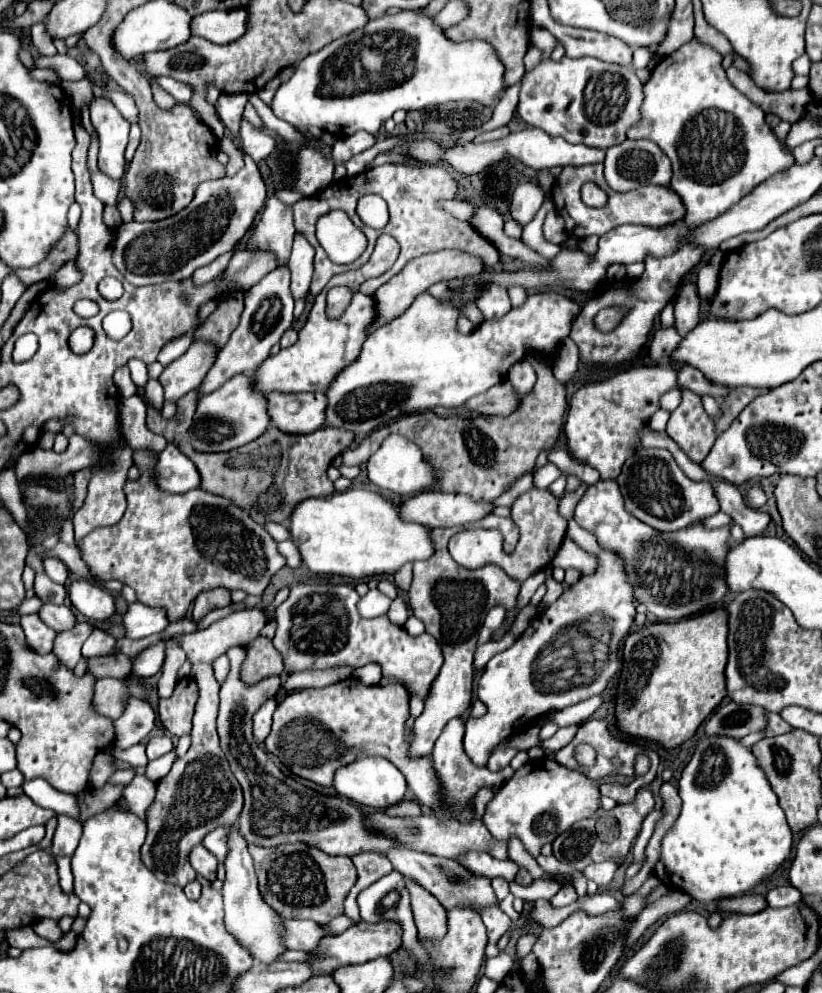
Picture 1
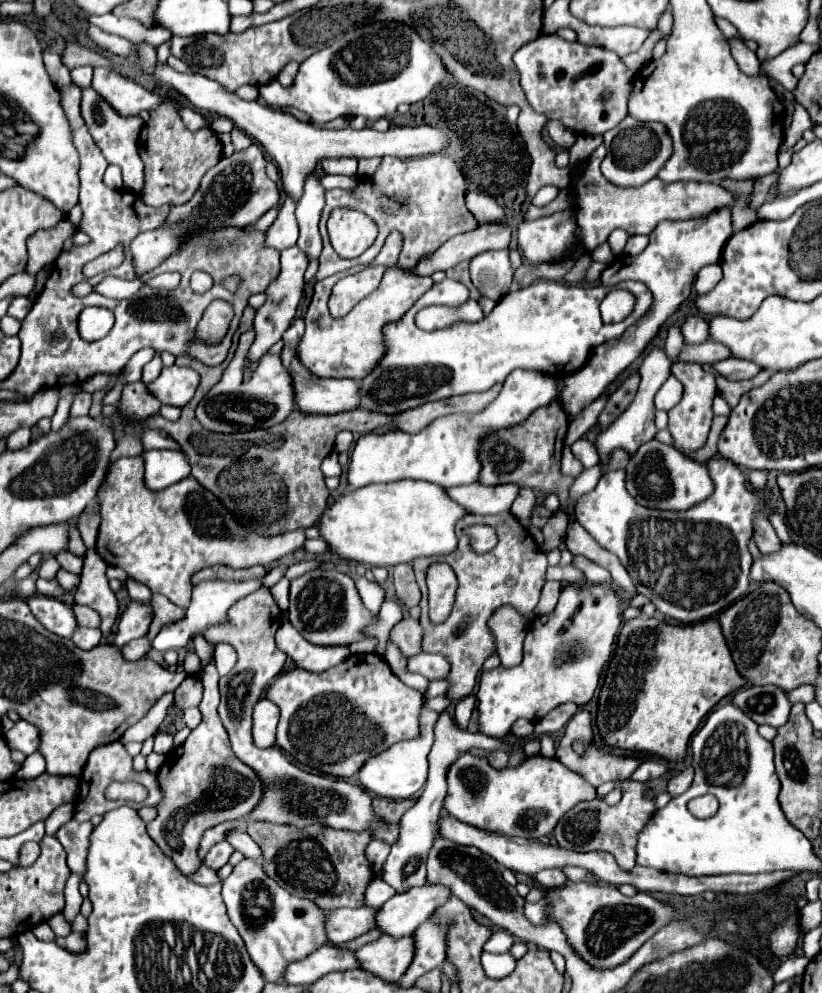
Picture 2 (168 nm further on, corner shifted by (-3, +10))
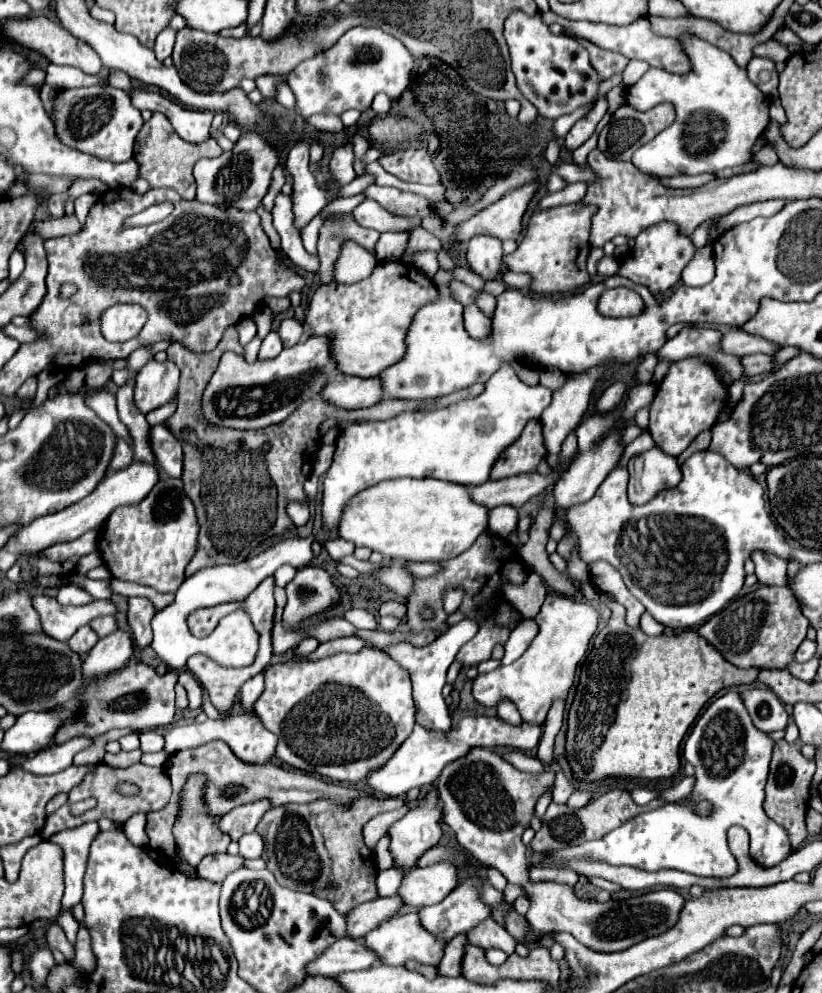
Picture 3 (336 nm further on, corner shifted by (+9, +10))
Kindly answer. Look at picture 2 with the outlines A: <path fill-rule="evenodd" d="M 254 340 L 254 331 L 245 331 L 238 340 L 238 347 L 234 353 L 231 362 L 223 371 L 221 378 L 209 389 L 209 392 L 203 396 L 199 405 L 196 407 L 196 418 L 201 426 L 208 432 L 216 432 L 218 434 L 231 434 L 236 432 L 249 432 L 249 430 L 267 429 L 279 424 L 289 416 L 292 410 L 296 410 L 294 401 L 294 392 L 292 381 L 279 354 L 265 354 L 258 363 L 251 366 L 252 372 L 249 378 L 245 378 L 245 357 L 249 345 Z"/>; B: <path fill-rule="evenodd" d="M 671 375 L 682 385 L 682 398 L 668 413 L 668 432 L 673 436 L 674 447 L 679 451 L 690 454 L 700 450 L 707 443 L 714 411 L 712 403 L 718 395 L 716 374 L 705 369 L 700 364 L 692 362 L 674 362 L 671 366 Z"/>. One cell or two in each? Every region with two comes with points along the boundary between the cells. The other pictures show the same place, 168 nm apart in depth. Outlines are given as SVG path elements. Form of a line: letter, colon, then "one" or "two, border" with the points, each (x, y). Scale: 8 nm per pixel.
A: one
B: one

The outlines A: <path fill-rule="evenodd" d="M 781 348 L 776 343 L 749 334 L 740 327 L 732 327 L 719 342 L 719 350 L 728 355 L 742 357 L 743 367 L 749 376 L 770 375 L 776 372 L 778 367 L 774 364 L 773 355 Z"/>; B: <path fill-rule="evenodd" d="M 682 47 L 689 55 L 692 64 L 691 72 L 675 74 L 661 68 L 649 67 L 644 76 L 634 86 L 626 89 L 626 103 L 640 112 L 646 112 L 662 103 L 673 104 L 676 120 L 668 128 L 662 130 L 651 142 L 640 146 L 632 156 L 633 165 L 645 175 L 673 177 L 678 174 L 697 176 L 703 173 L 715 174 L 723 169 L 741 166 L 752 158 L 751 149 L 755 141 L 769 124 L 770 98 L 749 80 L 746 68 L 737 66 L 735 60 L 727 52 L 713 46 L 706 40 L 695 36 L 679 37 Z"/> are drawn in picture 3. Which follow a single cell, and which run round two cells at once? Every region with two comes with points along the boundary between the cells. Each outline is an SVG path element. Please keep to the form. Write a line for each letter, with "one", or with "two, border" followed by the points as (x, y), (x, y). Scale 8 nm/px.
A: two, border (772, 355), (758, 352), (742, 357)
B: one

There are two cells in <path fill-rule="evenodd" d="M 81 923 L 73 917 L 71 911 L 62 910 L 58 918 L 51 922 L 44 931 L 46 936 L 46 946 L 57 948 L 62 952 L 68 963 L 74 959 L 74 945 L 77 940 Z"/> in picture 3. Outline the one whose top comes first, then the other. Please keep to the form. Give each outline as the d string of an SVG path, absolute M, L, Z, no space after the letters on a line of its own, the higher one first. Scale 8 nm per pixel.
M60 911L59 916L54 920L54 923L59 924L59 926L63 928L67 940L69 940L72 945L75 945L81 923L77 922L71 911Z
M51 922L44 931L44 934L47 941L46 946L57 948L65 956L68 963L71 963L72 959L74 959L74 945L67 940L63 928L59 924Z

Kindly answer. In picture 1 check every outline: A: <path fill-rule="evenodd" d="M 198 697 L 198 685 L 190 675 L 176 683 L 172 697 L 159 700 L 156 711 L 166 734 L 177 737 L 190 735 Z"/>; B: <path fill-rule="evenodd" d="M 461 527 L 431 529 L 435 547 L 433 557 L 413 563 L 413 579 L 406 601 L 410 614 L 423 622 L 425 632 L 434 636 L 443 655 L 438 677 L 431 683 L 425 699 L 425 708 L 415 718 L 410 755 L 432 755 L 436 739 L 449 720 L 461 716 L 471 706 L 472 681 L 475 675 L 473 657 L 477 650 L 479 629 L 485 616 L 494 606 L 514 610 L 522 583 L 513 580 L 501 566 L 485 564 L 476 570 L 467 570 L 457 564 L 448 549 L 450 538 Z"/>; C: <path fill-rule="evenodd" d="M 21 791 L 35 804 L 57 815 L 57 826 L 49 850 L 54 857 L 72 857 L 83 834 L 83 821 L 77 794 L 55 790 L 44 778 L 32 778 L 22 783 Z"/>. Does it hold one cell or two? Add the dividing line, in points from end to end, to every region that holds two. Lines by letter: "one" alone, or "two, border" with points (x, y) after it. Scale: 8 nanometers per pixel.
A: one
B: one
C: two, border (57, 816), (65, 814), (81, 824)

